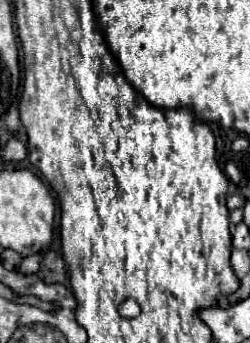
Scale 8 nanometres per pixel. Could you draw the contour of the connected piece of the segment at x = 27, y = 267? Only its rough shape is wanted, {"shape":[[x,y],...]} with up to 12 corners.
{"shape":[[41,253],[25,257],[19,265],[21,273],[39,269]]}

